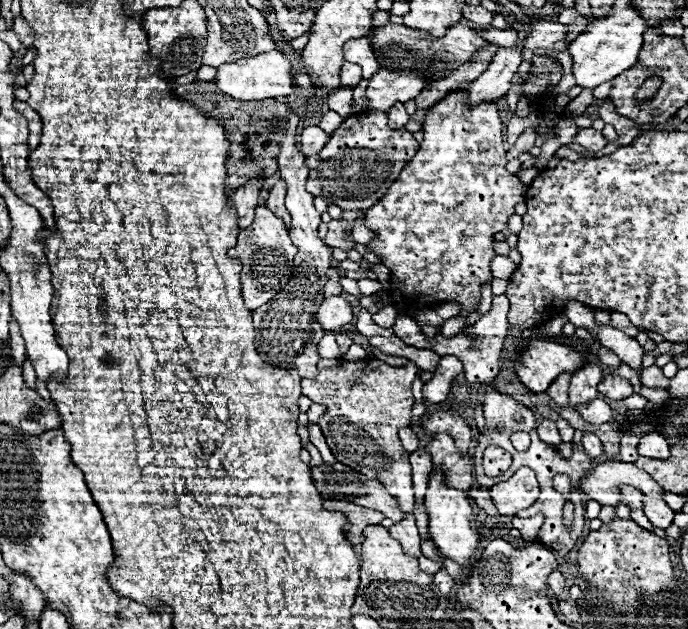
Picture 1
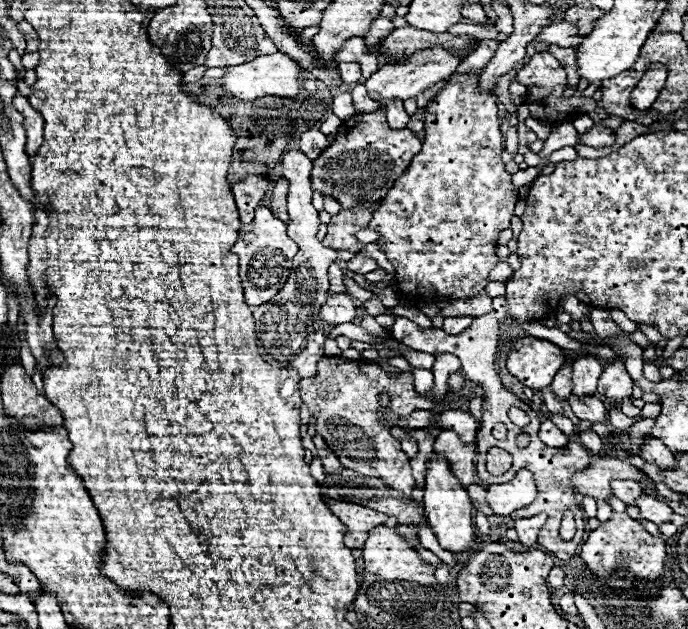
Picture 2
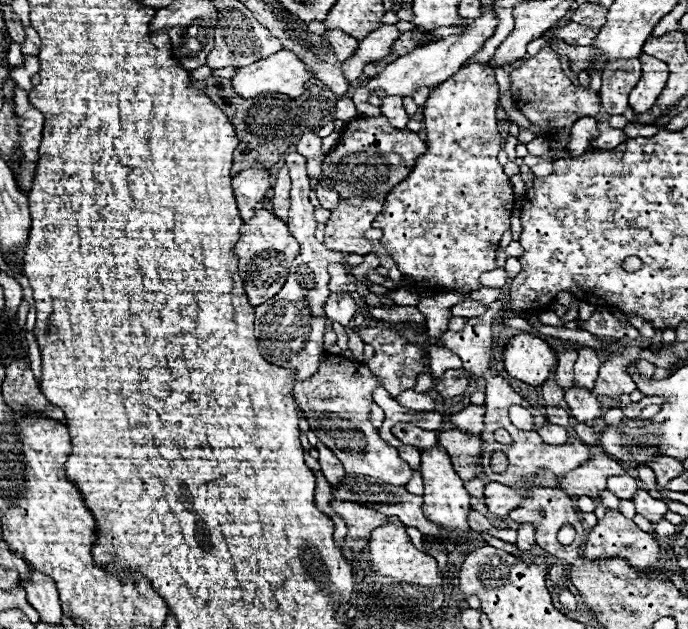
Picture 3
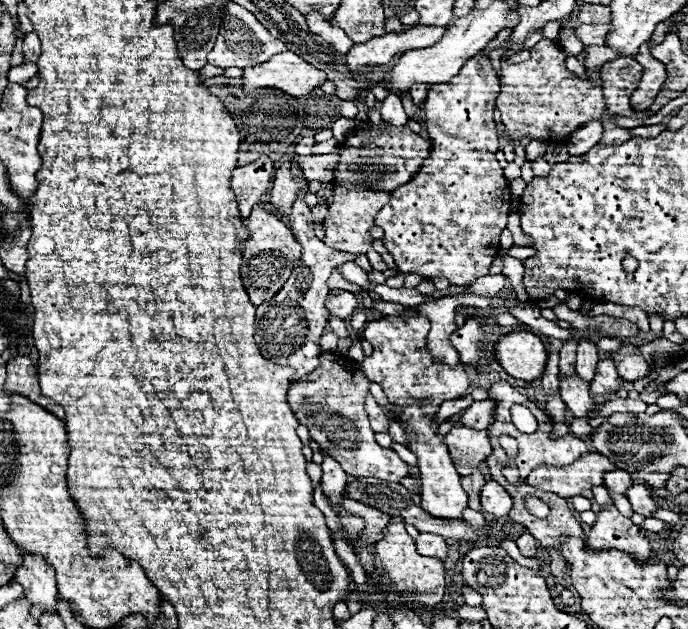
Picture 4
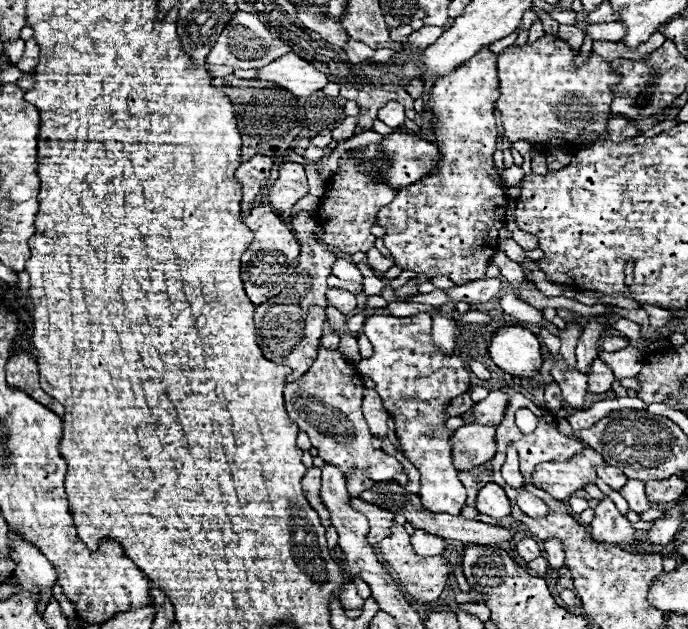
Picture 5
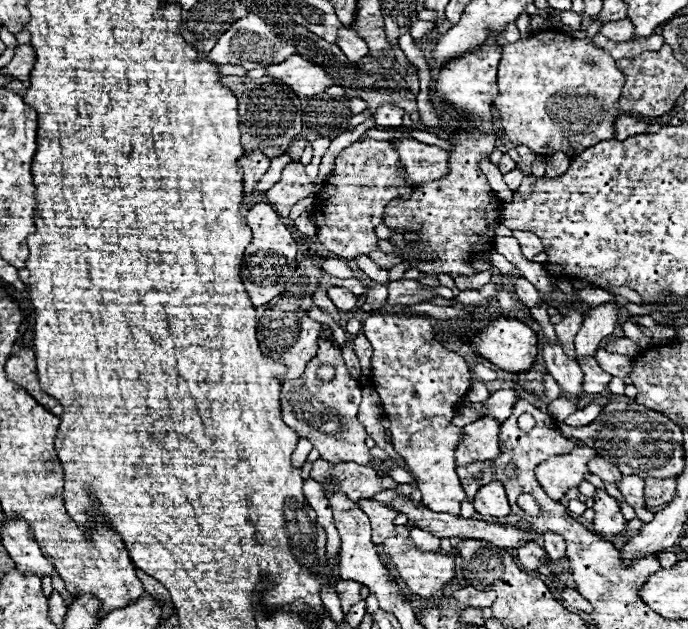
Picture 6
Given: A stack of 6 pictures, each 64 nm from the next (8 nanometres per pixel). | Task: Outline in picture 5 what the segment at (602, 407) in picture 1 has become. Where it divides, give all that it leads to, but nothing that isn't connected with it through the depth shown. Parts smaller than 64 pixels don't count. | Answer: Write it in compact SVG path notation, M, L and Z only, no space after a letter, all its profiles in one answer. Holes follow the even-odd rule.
M558 356L556 366L552 368L552 376L558 382L560 390L562 390L562 398L564 402L572 408L572 410L584 410L584 402L586 402L586 376L582 372L578 372L576 368L566 368L562 364L562 358Z

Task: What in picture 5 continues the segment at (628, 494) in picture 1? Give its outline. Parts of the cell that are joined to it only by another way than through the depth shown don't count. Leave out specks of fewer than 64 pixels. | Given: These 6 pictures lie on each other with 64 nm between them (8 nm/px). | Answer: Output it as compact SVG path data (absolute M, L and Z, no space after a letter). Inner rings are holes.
M600 466L600 468L596 468L596 472L614 490L620 490L628 482L626 474L620 468L616 468L616 466Z

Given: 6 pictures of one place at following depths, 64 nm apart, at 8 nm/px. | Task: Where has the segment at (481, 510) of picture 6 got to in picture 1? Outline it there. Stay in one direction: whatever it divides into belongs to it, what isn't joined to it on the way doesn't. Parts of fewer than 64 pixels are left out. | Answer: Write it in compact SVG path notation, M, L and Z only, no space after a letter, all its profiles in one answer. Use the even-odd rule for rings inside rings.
M524 466L506 482L492 486L490 496L502 516L514 516L518 510L524 510L534 504L538 496L536 476L530 468Z

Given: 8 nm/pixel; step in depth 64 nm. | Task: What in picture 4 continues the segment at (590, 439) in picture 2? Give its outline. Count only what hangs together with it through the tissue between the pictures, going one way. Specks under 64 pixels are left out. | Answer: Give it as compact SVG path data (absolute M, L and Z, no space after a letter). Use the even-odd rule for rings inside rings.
M574 418L574 420L570 422L570 430L572 430L574 436L588 440L588 438L592 436L592 430L594 430L594 428L590 426L590 420L586 420L586 418Z

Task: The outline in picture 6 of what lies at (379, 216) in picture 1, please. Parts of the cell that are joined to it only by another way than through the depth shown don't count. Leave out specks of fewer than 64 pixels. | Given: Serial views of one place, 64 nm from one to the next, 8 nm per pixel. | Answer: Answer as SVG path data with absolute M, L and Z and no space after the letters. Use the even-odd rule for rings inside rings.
M496 38L486 40L478 50L468 52L468 56L460 56L452 60L436 80L434 96L442 98L458 118L462 118L462 126L452 130L448 142L452 144L448 174L440 180L424 182L412 190L408 200L394 200L384 208L382 224L388 228L404 230L412 226L420 226L420 230L412 232L420 236L416 242L406 242L408 232L392 234L388 240L394 244L396 254L410 252L404 262L412 268L428 276L450 274L458 276L476 276L478 270L472 268L474 258L490 254L494 250L494 230L500 226L500 198L490 188L486 176L480 170L480 160L490 158L496 142L496 128L492 122L492 102L498 96L496 86L496 68L500 62L500 48L496 48ZM424 254L434 254L432 260L422 260Z

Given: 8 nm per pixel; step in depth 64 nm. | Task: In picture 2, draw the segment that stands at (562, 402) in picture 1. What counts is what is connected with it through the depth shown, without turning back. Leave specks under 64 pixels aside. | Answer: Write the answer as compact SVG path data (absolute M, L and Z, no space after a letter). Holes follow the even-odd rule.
M572 364L562 366L560 372L554 376L550 386L552 386L552 392L556 394L556 398L568 400L568 396L572 392Z

